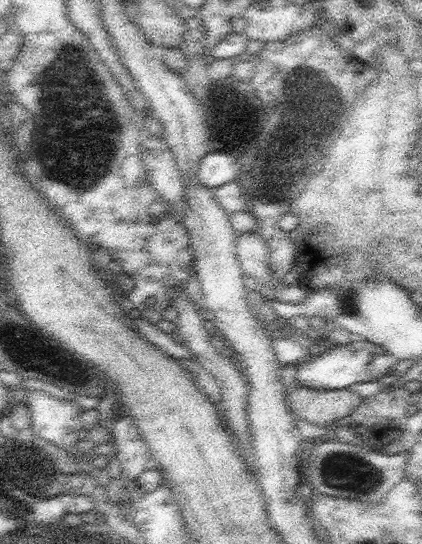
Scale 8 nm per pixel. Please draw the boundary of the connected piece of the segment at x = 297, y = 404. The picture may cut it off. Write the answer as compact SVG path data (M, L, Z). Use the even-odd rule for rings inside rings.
M303 385L290 388L287 398L295 419L304 419L314 424L316 428L328 430L339 422L348 421L351 413L363 402L363 398L350 388L312 389Z

